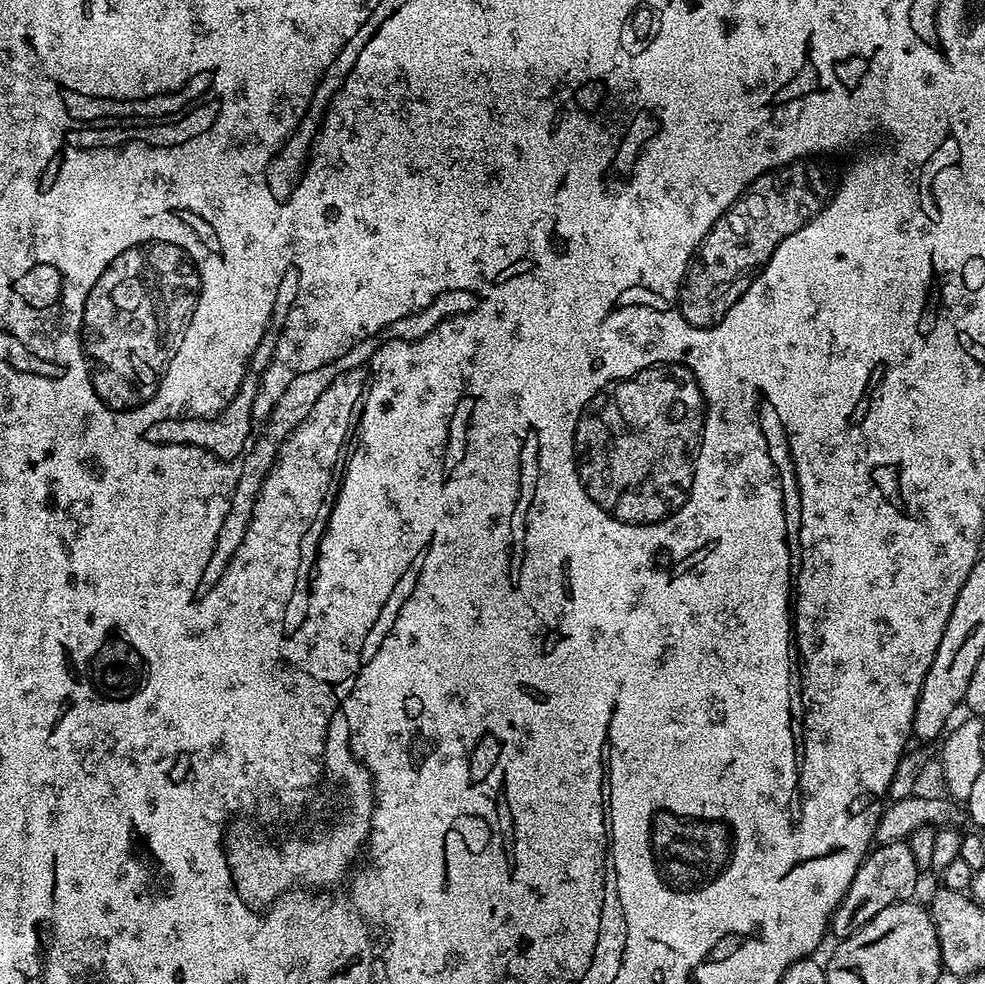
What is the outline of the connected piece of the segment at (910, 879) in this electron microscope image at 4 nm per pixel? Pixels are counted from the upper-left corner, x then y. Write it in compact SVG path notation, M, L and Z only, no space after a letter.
M907 841L877 845L869 851L863 863L855 872L854 881L847 888L843 901L832 912L829 927L837 939L847 938L865 926L884 908L899 902L909 901L914 895L920 869L914 862Z

